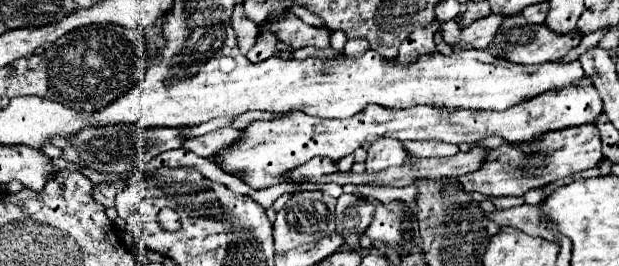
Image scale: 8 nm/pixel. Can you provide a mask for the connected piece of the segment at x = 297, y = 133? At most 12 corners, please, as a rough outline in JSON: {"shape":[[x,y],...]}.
{"shape":[[559,88],[503,112],[417,104],[349,118],[251,122],[217,166],[259,190],[315,156],[379,138],[535,140],[595,122],[603,102]]}

